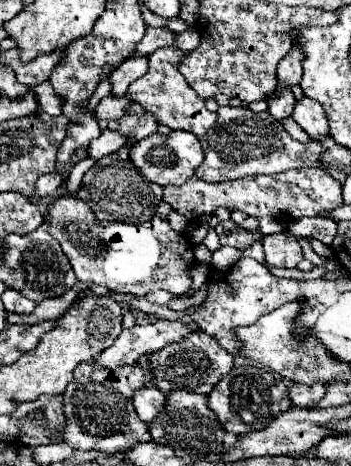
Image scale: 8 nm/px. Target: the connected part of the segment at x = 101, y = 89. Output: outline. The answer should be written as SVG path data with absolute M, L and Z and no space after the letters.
M108 79L102 80L94 92L94 95L92 95L90 101L86 104L86 107L88 107L88 109L92 109L92 111L95 111L94 109L96 109L99 101L110 94L110 90L111 84Z

